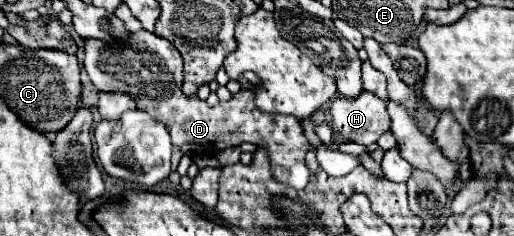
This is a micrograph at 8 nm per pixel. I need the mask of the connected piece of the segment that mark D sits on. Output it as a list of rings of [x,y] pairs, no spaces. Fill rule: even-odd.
[[[145,31],[145,43],[137,43],[137,35],[139,33],[131,33],[127,41],[123,39],[111,45],[101,41],[85,41],[85,69],[91,83],[99,91],[125,93],[133,97],[137,109],[149,113],[167,127],[173,145],[177,145],[183,153],[221,151],[243,141],[265,147],[271,157],[273,177],[295,189],[305,189],[311,175],[305,165],[305,153],[311,149],[311,145],[305,139],[297,117],[259,111],[251,89],[241,89],[227,103],[219,103],[215,107],[209,107],[199,97],[185,97],[181,93],[183,59],[175,45],[149,31]]]

